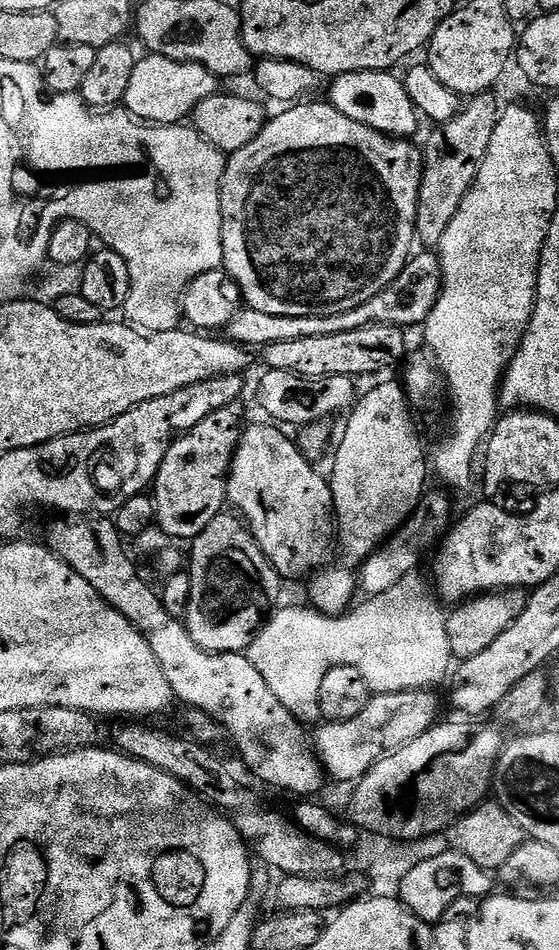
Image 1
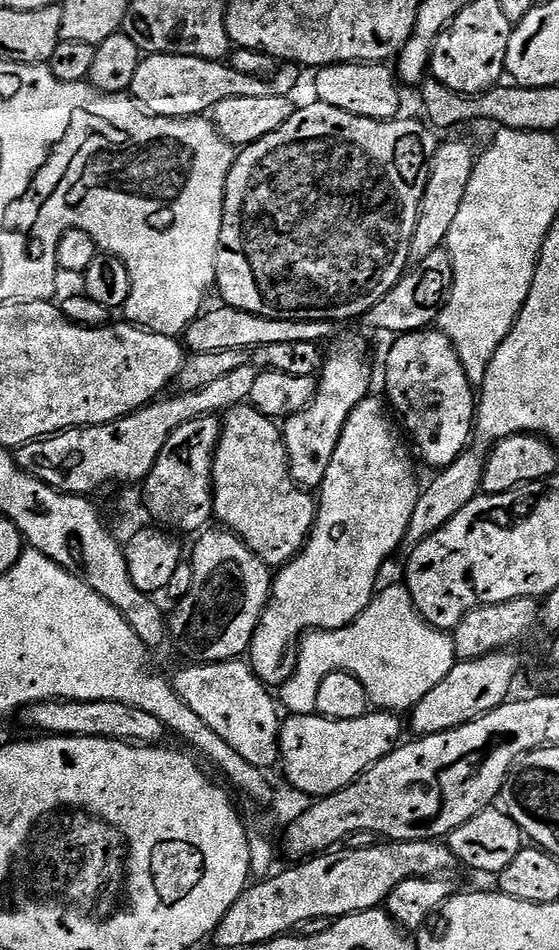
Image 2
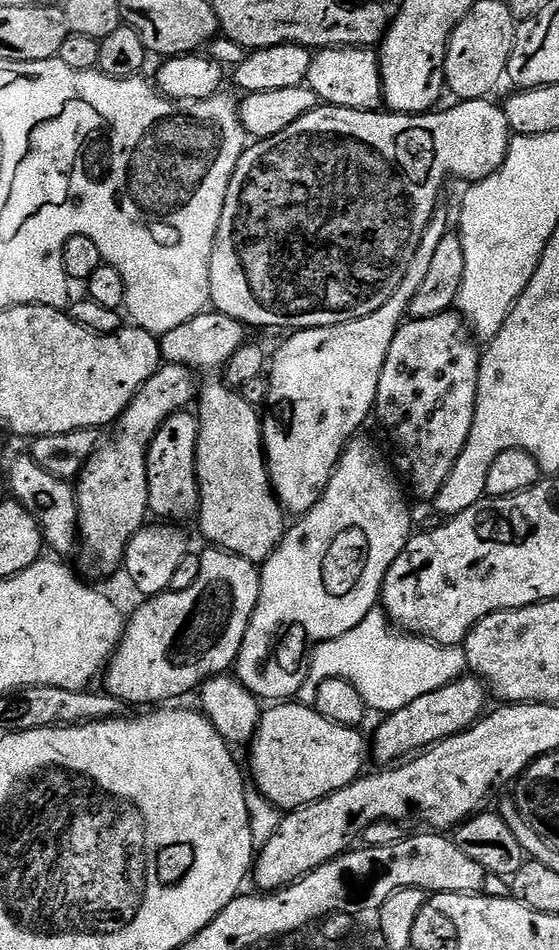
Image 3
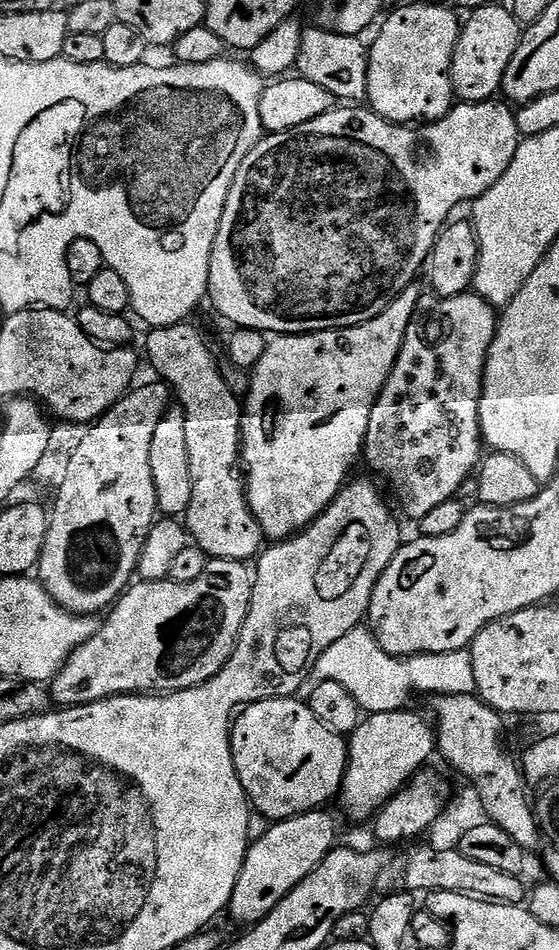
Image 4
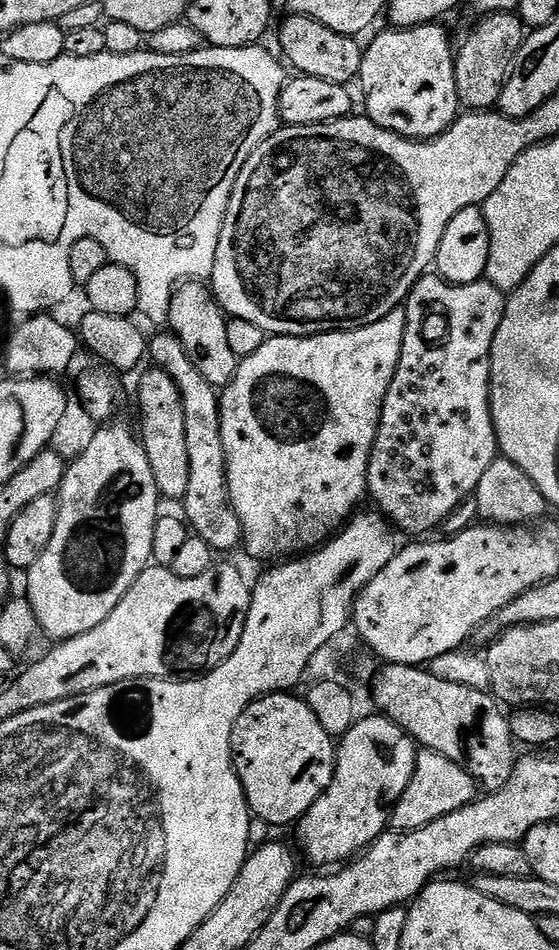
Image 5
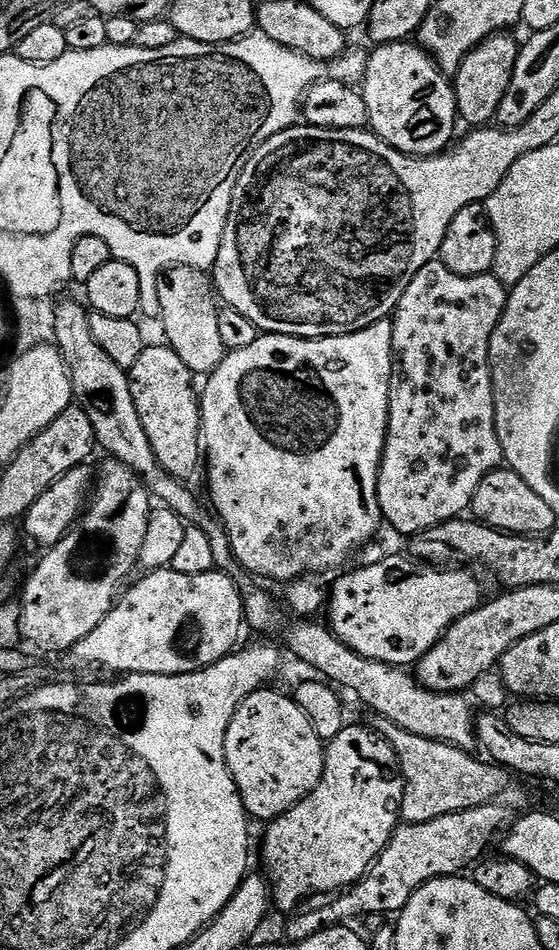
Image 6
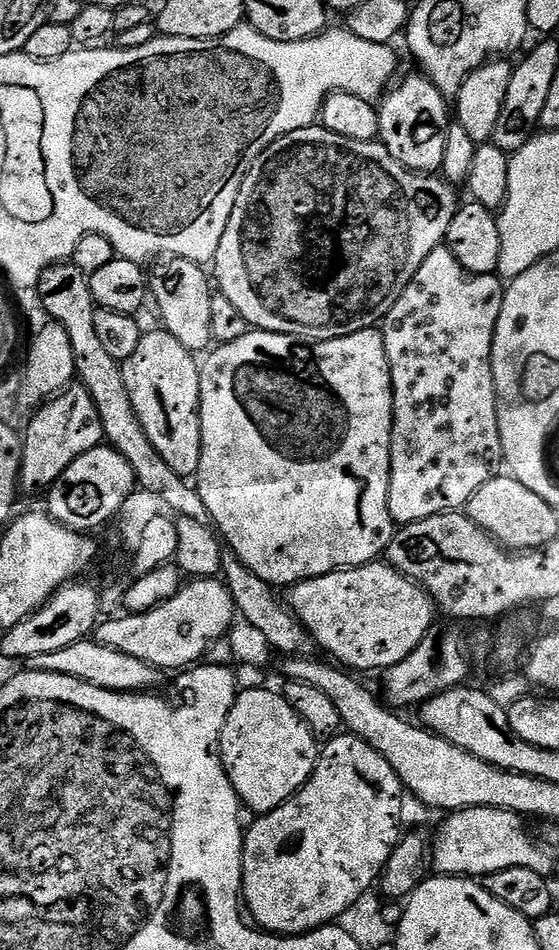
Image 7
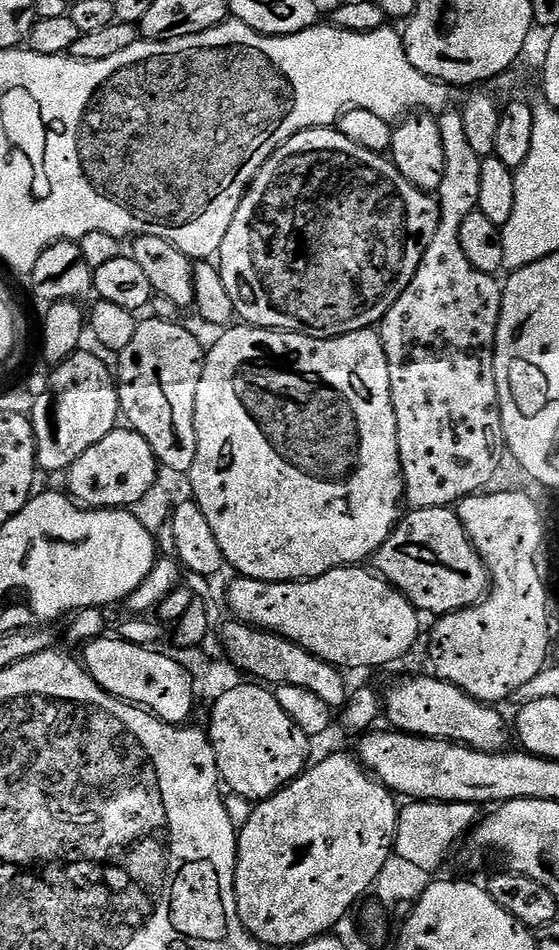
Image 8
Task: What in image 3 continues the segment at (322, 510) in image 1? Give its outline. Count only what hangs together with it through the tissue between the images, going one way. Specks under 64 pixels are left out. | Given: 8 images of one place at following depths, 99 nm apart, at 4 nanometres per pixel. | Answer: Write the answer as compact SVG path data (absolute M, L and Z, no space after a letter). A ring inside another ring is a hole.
M216 384L205 388L203 385L194 408L196 422L200 425L196 443L200 532L209 540L209 545L253 562L263 562L285 534L286 513L268 482L261 413L246 402L243 394L228 395L232 396L220 396Z

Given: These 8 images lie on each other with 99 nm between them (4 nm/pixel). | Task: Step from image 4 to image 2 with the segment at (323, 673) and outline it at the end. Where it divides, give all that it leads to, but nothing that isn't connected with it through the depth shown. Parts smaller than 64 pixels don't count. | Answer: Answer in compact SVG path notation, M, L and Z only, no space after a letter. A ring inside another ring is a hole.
M397 582L393 588L381 587L368 608L357 620L352 621L346 628L329 628L327 630L312 630L301 639L296 654L296 669L294 674L279 689L278 700L293 716L310 716L316 712L318 702L318 686L326 674L349 672L354 674L366 686L369 701L377 709L387 710L393 714L404 714L412 709L450 670L458 663L454 642L447 631L441 630L425 622L424 617L414 606L412 596L407 587Z

